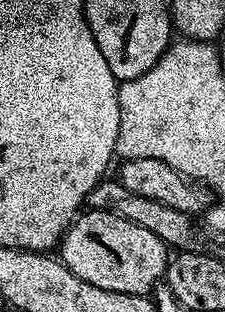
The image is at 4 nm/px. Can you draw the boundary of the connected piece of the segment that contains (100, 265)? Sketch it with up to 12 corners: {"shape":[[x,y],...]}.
{"shape":[[85,210],[59,259],[91,286],[143,296],[171,252],[117,212]]}

